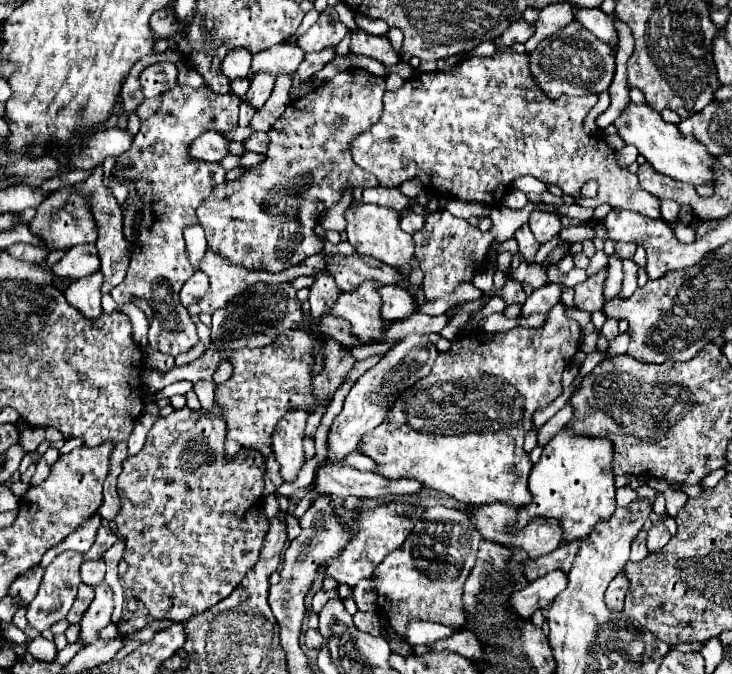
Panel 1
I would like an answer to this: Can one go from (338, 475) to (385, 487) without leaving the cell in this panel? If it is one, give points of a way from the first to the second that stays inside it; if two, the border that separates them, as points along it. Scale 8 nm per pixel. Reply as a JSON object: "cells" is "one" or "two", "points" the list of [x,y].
{"cells":"one","points":[[374,481]]}

